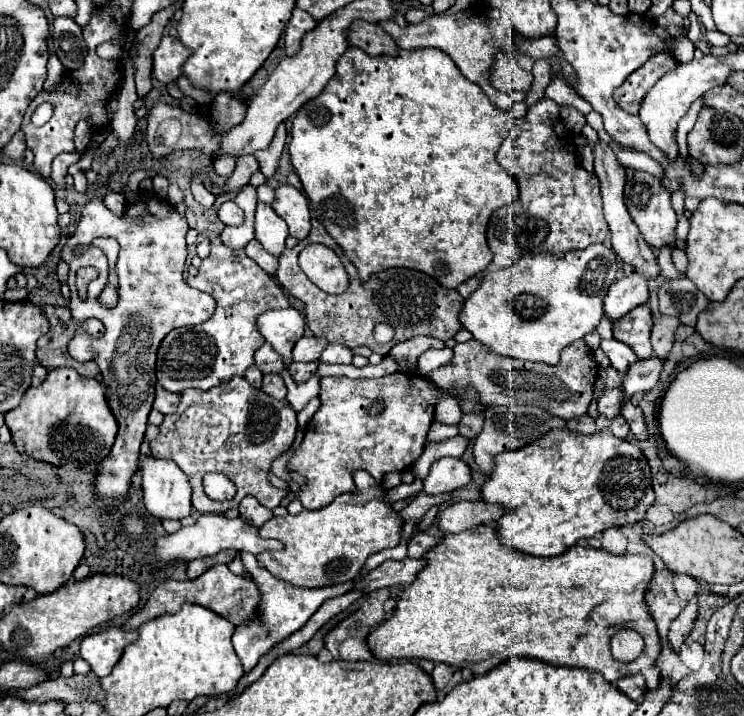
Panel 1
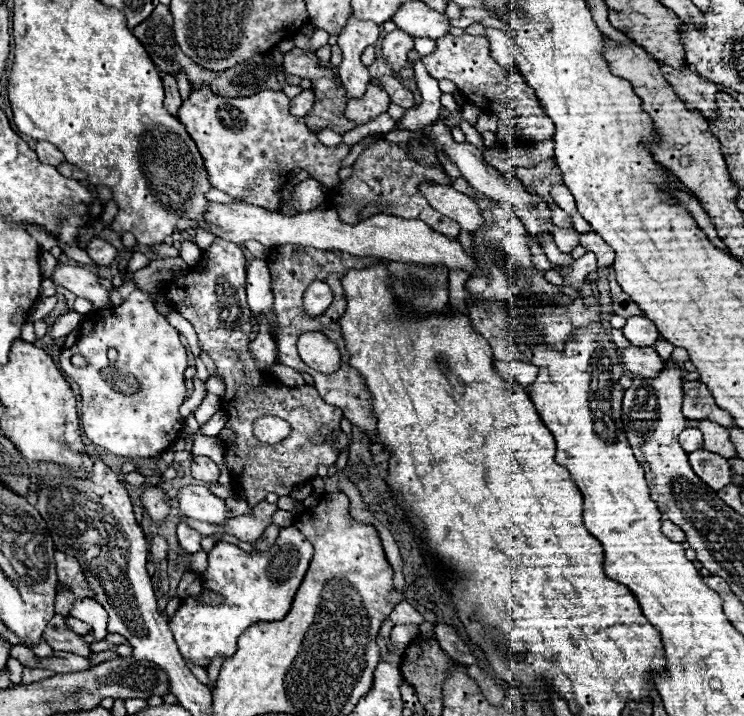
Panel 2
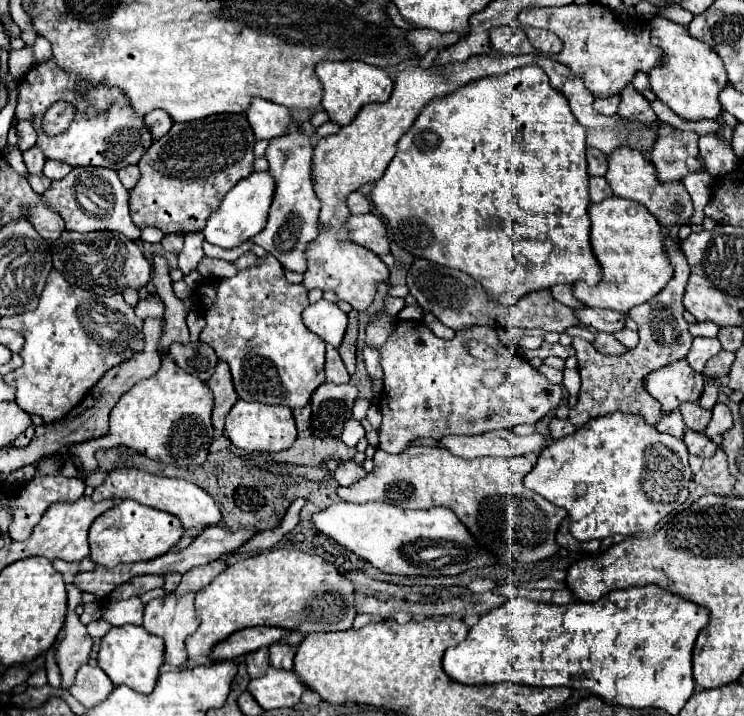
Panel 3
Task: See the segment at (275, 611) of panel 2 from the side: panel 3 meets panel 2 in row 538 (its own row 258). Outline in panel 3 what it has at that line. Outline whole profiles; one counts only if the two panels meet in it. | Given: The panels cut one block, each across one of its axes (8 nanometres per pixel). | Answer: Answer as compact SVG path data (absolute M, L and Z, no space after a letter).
M294 120L290 126L290 134L272 138L266 150L266 158L270 162L270 172L276 180L276 192L268 214L266 228L252 238L252 244L260 244L270 252L278 262L282 262L284 270L304 272L306 270L306 246L318 236L318 212L320 200L316 198L310 166L312 166L312 144L310 138L298 130L298 122Z

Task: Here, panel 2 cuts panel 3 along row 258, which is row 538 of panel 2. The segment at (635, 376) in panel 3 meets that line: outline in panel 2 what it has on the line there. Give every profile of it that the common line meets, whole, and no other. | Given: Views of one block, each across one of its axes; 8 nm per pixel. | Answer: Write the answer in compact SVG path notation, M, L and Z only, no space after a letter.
M668 520L662 522L662 532L664 532L672 542L686 542L686 534L684 534L676 524L672 524L672 522L668 522Z

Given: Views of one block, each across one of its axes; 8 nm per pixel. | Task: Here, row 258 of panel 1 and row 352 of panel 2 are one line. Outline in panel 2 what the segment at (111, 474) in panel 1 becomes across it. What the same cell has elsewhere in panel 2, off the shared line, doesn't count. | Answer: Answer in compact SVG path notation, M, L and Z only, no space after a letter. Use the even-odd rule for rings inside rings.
M134 290L116 308L84 314L78 342L62 352L60 366L80 388L82 426L92 444L116 456L140 460L166 452L166 448L178 440L184 426L178 408L186 398L184 370L188 368L188 358L186 348L180 344L178 330L156 312L150 294ZM88 322L92 330L86 330ZM110 348L118 350L116 362L106 358ZM74 354L86 358L84 368L70 364Z

